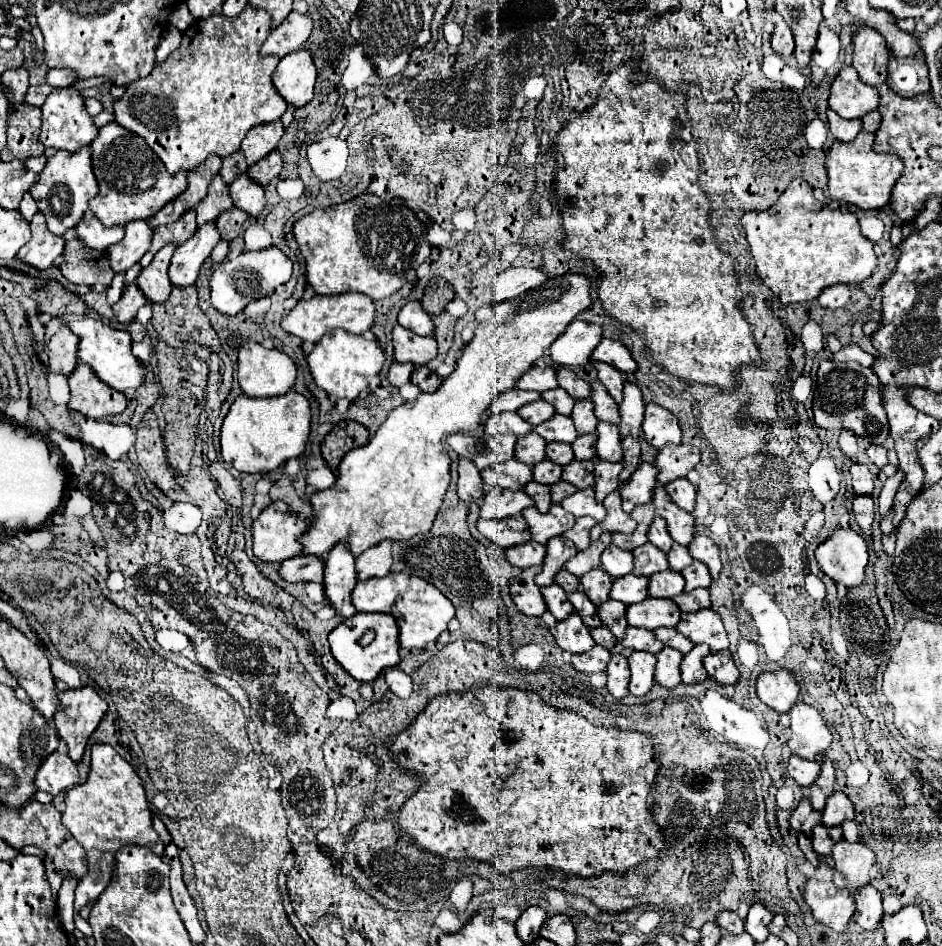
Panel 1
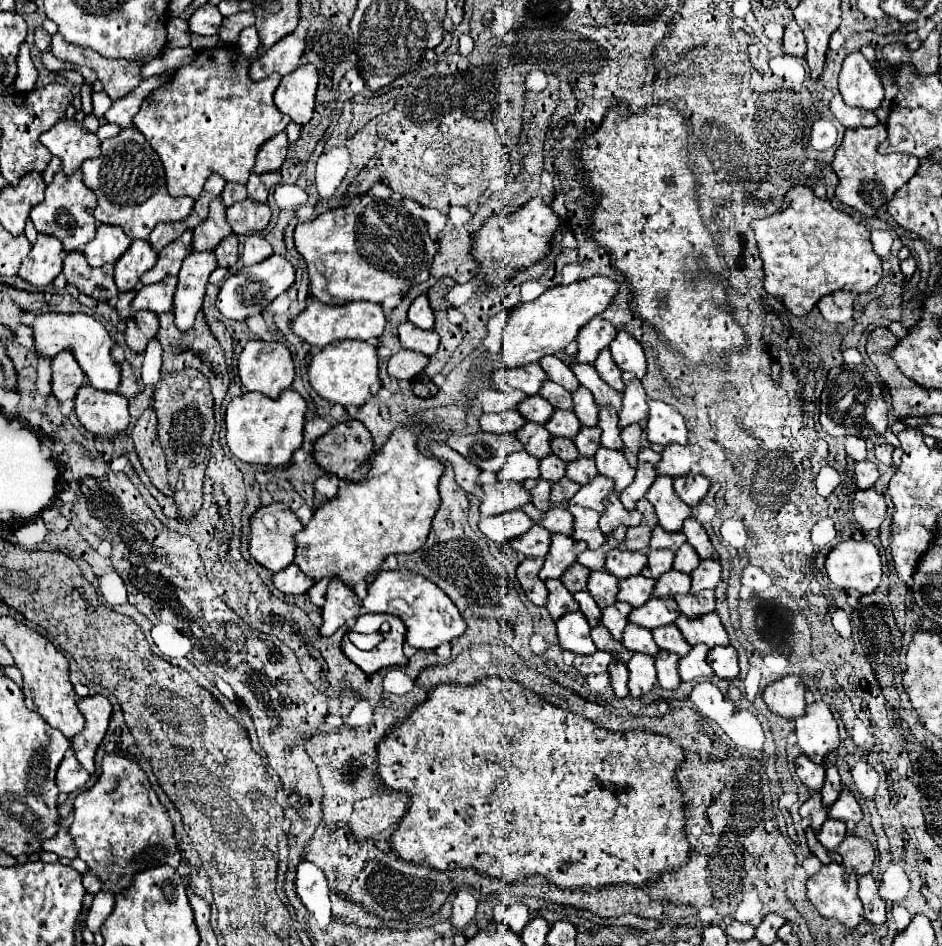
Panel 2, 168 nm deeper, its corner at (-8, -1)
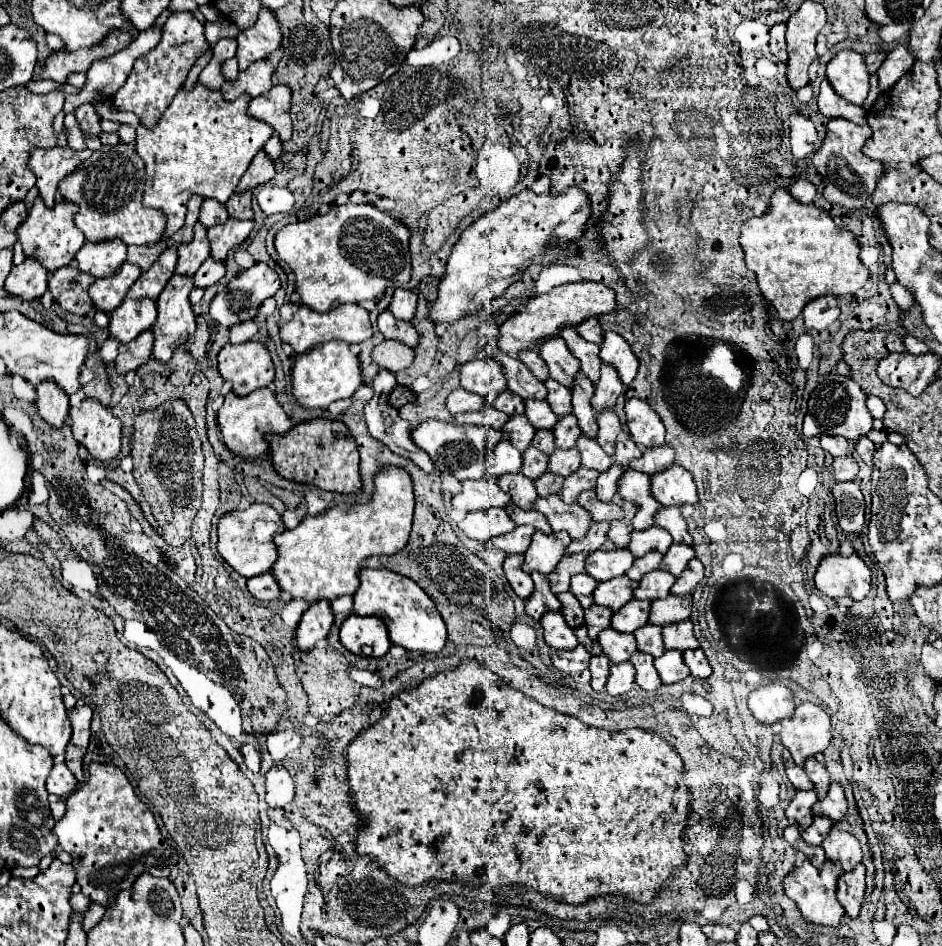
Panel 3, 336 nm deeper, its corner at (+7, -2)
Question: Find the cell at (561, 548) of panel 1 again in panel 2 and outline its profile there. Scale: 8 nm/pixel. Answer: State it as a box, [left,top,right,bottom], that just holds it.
[539,533,587,581]

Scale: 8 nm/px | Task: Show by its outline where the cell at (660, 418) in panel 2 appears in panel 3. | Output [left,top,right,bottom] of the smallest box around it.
[626,398,666,448]

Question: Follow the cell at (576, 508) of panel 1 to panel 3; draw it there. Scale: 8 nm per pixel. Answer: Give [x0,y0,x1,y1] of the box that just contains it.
[560,468,598,504]

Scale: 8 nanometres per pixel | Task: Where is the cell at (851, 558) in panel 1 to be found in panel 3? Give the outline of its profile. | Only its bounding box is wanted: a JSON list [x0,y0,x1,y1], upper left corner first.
[814,552,870,600]

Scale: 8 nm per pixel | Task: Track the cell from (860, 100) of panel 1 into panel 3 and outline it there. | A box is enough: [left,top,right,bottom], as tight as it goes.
[826,50,868,106]

